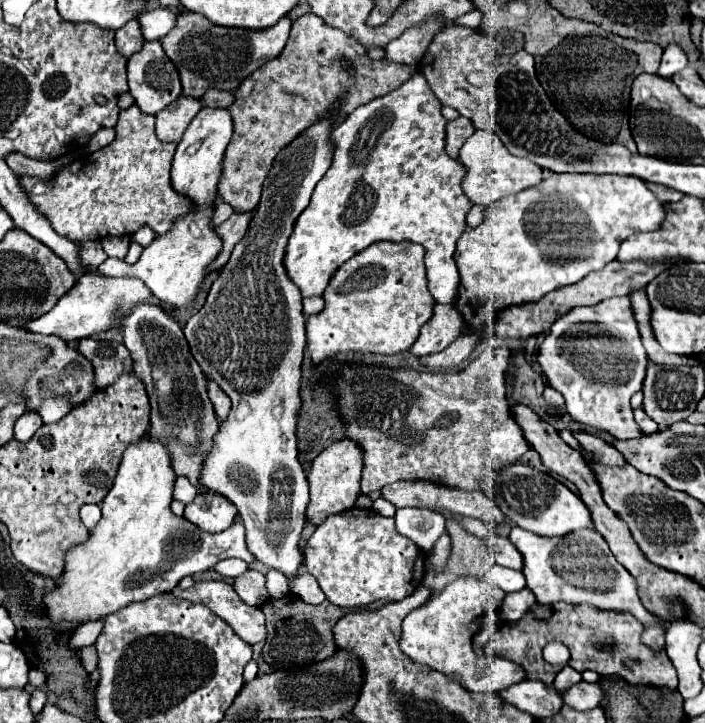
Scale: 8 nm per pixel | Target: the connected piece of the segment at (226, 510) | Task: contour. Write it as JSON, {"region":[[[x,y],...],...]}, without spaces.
{"region":[[[205,492],[197,494],[197,498],[185,506],[185,518],[201,530],[221,532],[235,522],[237,510],[225,496],[217,492]]]}

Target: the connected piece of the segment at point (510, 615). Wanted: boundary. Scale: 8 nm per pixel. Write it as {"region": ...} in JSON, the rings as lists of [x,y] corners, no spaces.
{"region":[[[531,590],[507,594],[501,604],[501,618],[507,622],[515,622],[521,616],[525,616],[533,604],[535,604],[535,596],[531,596]]]}

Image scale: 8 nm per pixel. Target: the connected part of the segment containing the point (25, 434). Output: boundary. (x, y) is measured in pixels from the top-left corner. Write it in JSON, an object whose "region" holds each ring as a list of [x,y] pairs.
{"region":[[[27,410],[23,416],[17,418],[17,422],[15,422],[15,436],[13,438],[19,440],[19,442],[27,442],[41,426],[43,426],[41,416],[37,412]]]}

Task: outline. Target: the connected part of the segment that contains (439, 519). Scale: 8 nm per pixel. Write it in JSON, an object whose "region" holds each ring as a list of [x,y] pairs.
{"region":[[[399,508],[395,522],[397,530],[411,538],[423,552],[429,552],[445,532],[445,518],[429,508]]]}

